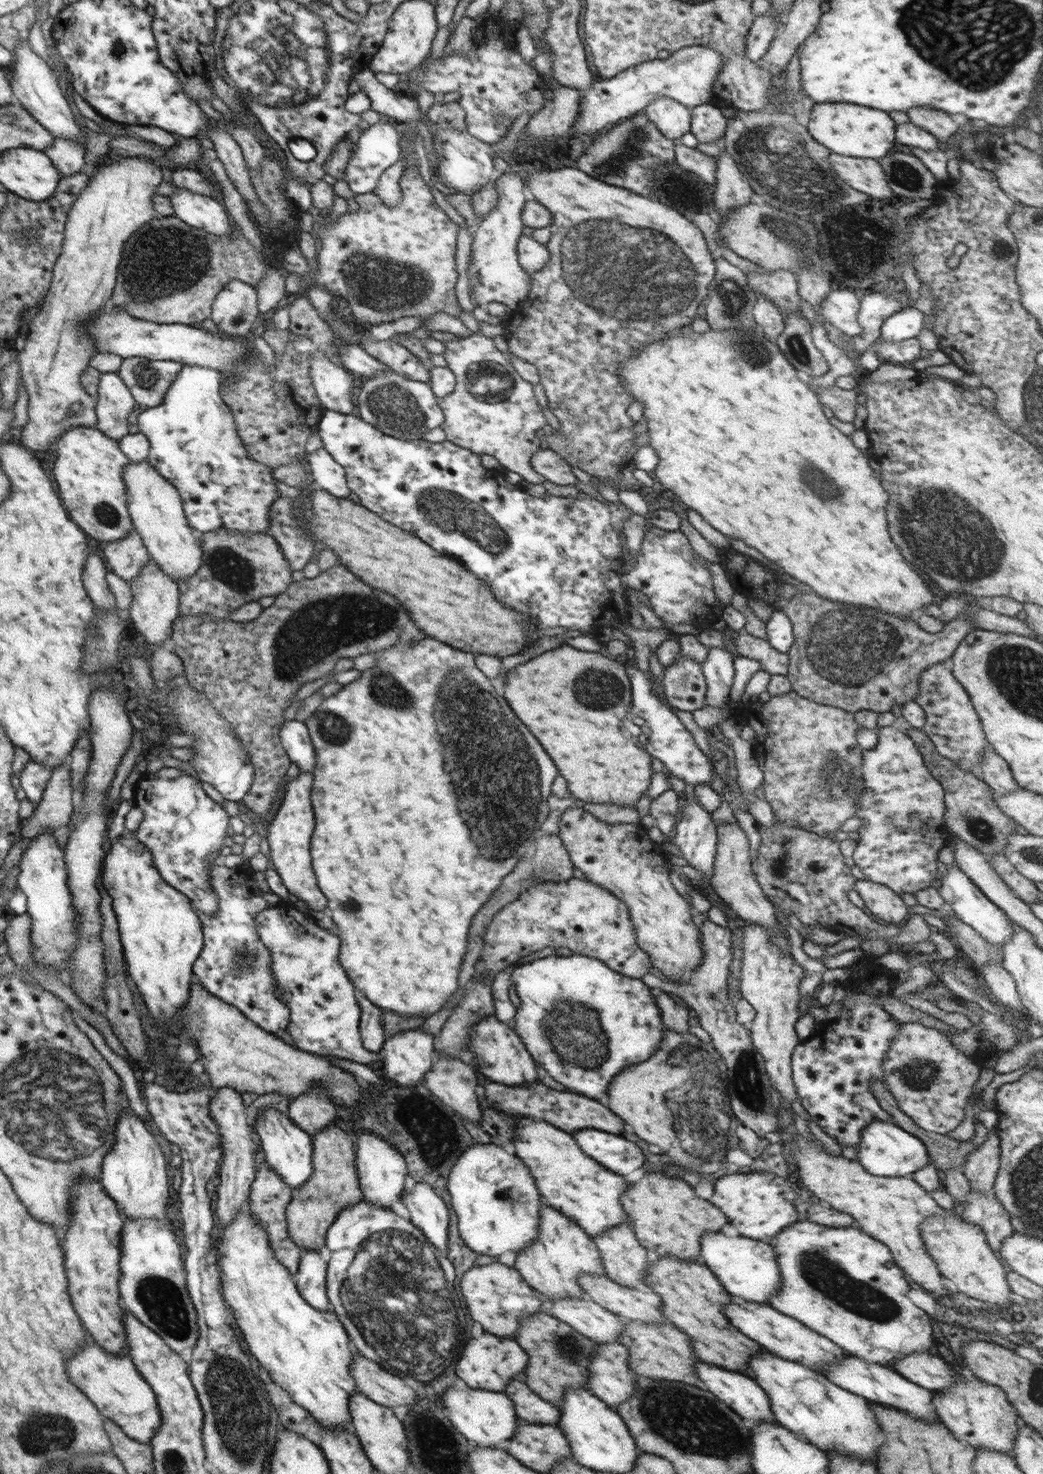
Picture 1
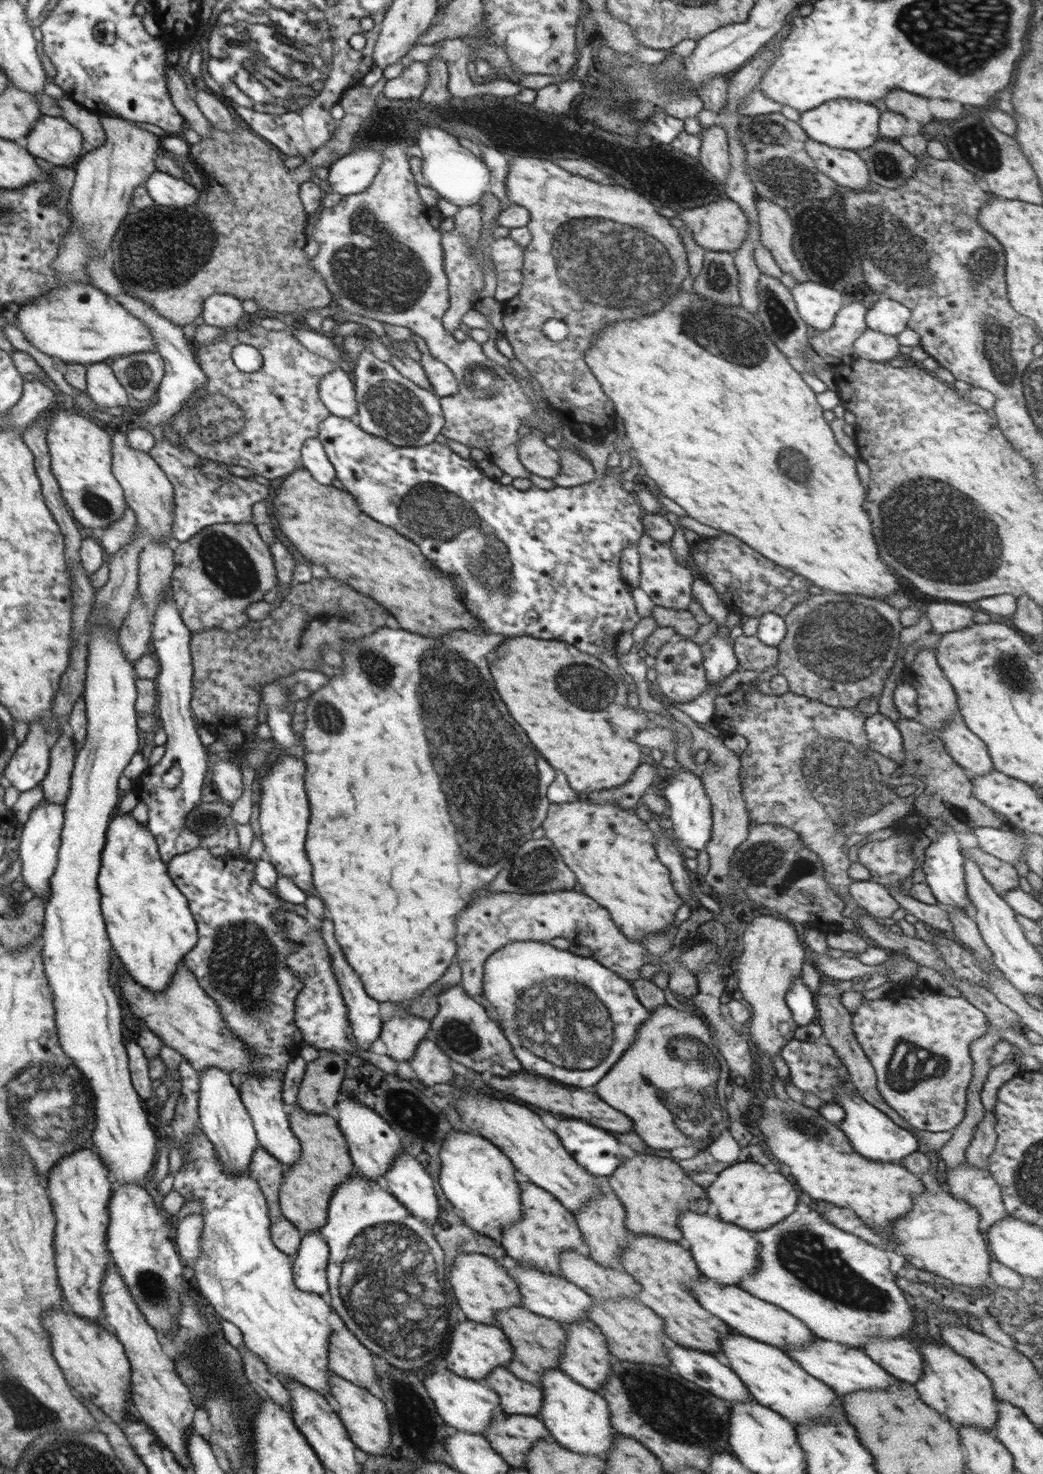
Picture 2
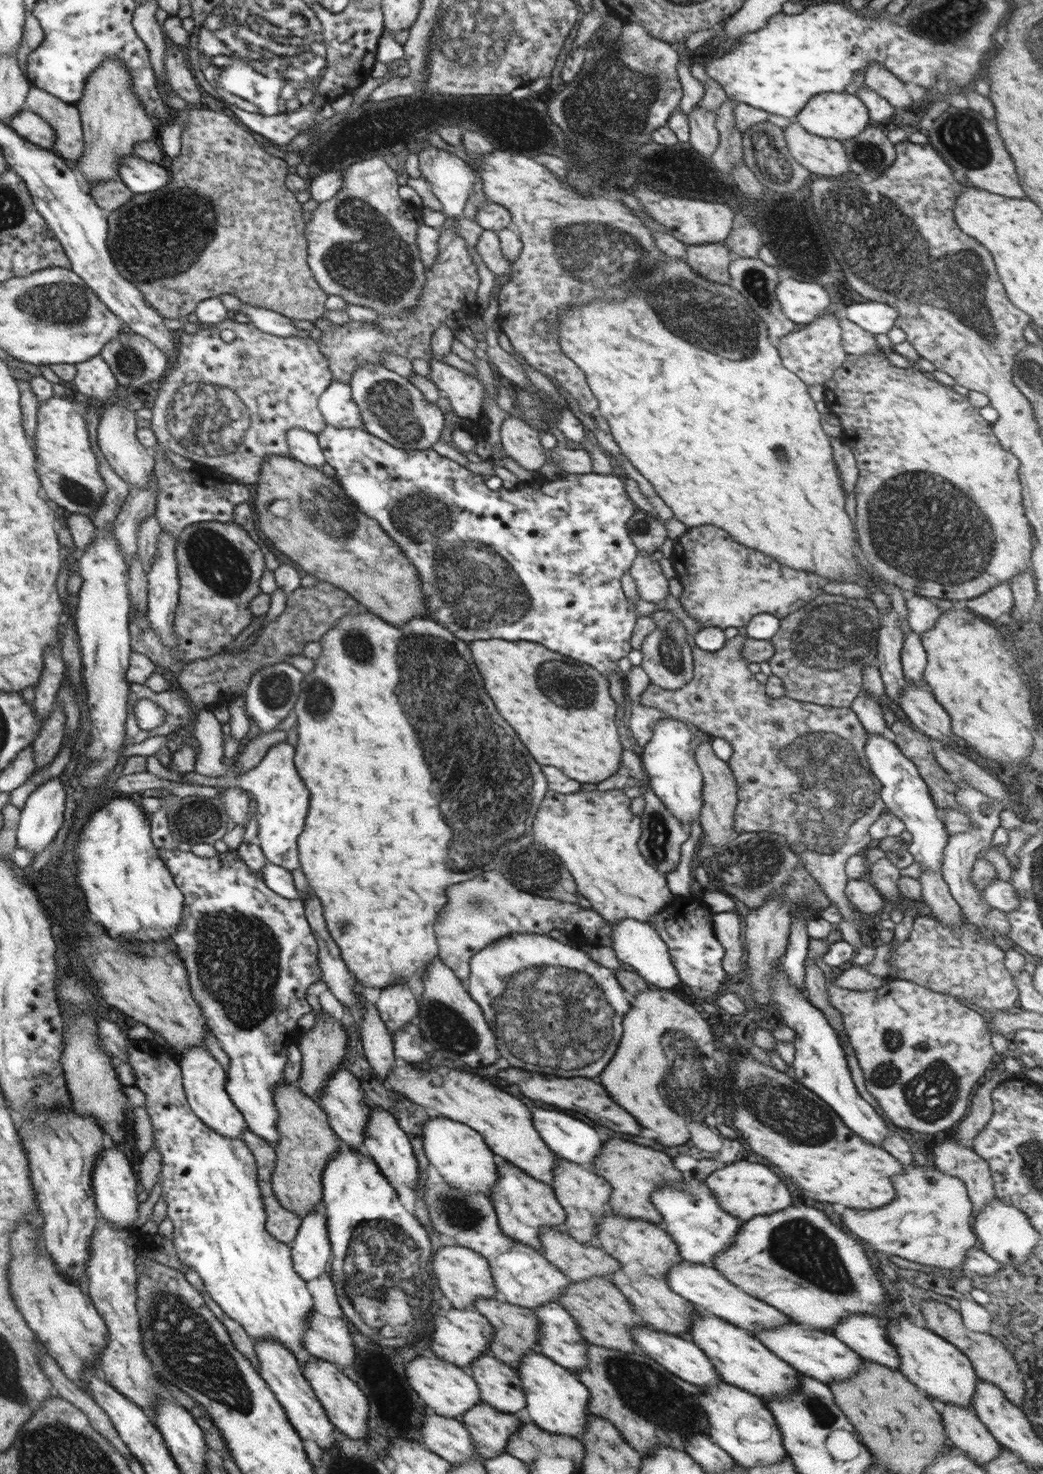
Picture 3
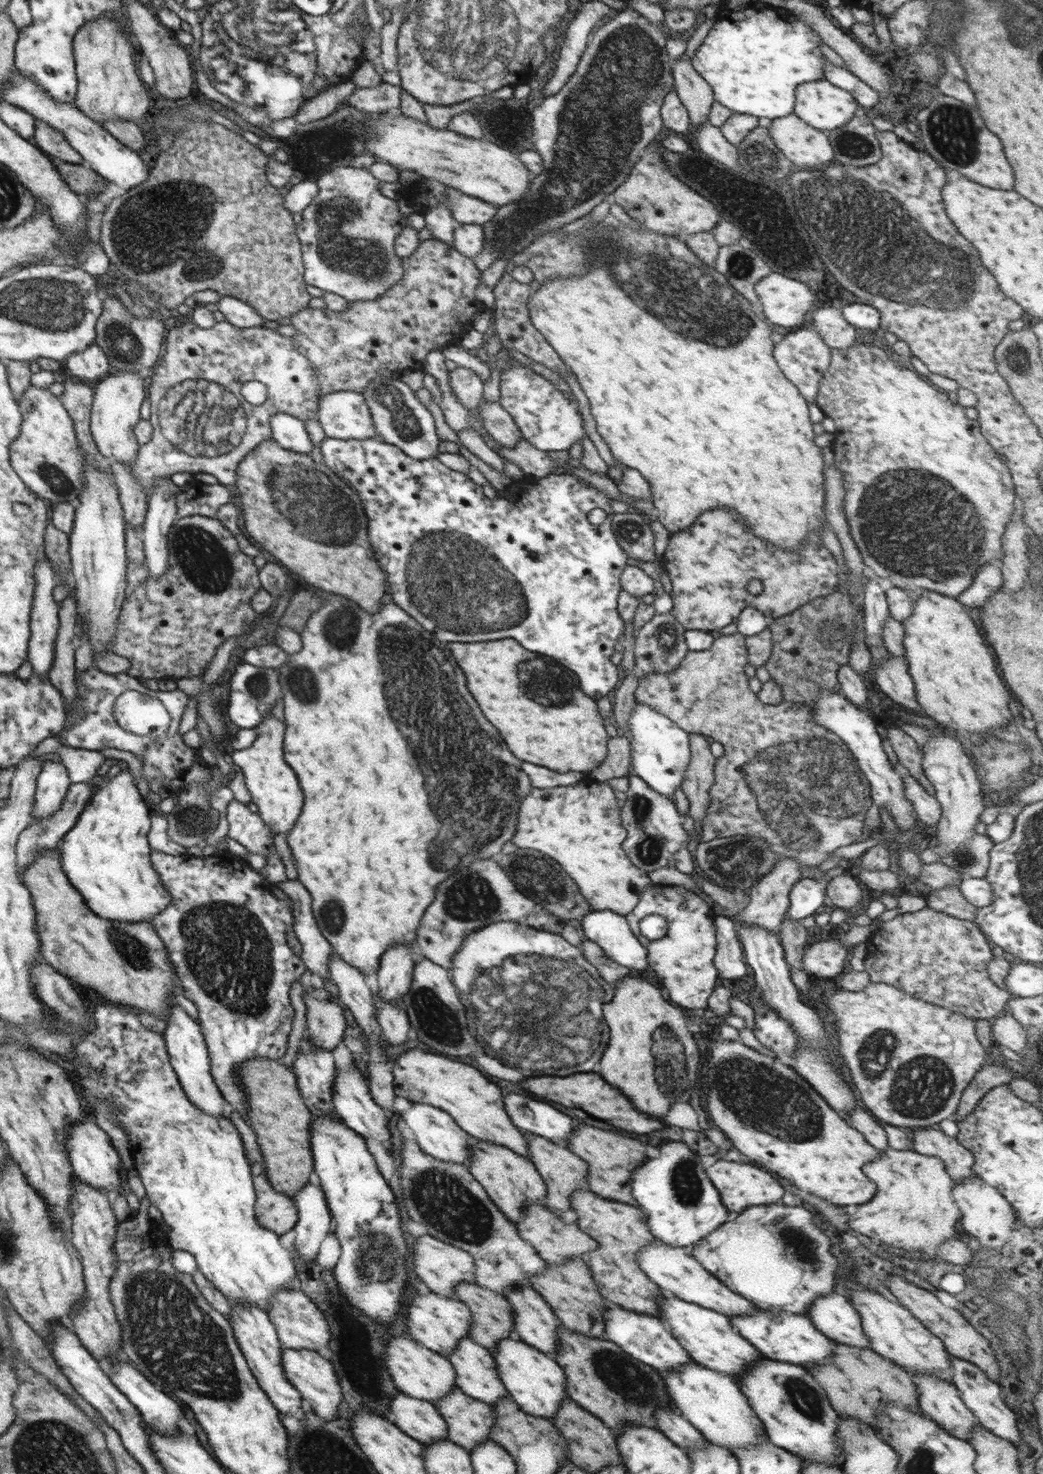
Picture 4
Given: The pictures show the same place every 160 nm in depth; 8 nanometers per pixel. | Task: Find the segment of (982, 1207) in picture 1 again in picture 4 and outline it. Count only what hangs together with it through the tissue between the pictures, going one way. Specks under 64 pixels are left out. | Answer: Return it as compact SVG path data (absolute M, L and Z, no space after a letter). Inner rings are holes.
M932 1127L912 1129L908 1133L911 1138L910 1148L926 1156L937 1156L955 1182L961 1183L975 1176L974 1155L956 1138Z

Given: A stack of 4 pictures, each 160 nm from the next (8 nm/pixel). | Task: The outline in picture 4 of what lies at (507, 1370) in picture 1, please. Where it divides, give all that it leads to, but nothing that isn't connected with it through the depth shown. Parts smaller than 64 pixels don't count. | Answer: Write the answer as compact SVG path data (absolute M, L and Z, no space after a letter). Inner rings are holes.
M432 1291L428 1294L420 1292L420 1294L410 1296L410 1300L406 1302L404 1316L406 1316L406 1326L408 1326L406 1335L437 1354L448 1356L456 1350L460 1340L470 1338L471 1312L458 1299L449 1299Z

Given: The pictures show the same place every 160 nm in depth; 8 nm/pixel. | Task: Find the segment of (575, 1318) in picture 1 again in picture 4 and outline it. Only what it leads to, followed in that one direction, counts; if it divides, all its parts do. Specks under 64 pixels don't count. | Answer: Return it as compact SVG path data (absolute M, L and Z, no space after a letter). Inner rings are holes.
M400 1126L399 1129L402 1136L402 1146L398 1152L400 1190L402 1206L408 1210L410 1219L424 1226L429 1236L470 1253L475 1260L476 1284L480 1287L486 1287L498 1294L514 1287L530 1287L530 1276L544 1272L548 1263L542 1260L532 1245L518 1236L517 1228L510 1220L506 1220L506 1216L496 1207L484 1187L470 1174L466 1165L435 1159L419 1148L419 1144L404 1127Z

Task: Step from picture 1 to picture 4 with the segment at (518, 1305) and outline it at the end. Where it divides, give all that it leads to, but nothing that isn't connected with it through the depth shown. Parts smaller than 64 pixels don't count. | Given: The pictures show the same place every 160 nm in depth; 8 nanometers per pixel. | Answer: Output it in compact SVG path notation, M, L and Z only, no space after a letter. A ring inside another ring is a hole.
M418 1236L416 1244L412 1247L411 1260L415 1264L414 1273L416 1276L422 1279L422 1282L433 1293L446 1298L456 1299L453 1288L458 1286L460 1282L476 1284L476 1267L474 1267L475 1260L472 1255L432 1236Z

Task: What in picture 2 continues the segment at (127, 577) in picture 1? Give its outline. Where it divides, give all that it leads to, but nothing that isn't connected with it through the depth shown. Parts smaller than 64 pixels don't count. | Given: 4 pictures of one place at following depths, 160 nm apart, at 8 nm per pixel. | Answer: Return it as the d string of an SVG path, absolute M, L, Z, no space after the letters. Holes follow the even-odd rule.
M126 505L122 516L117 520L108 524L108 528L100 531L100 544L106 554L106 559L125 547L132 539L133 532L137 527L137 518L135 512Z

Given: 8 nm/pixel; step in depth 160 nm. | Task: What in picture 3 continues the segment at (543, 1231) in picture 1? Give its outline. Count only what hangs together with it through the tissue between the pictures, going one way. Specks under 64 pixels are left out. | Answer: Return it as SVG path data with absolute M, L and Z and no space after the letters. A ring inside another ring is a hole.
M505 1160L497 1166L497 1181L491 1192L491 1203L497 1215L498 1224L506 1238L526 1244L543 1254L540 1243L540 1227L556 1227L560 1232L567 1232L566 1210L562 1209L555 1192L550 1185L526 1174L521 1168Z

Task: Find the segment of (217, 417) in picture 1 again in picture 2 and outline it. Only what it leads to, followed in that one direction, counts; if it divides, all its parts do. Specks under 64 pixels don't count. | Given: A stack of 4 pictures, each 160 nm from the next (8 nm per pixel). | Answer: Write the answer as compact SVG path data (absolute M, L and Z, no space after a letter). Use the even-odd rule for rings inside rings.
M96 256L90 258L86 264L92 285L96 289L104 290L109 298L119 302L130 315L140 319L148 327L153 341L157 344L156 351L164 359L165 375L158 388L158 402L154 407L150 406L141 411L140 427L155 436L155 445L148 454L153 456L174 489L173 499L176 503L173 508L171 535L175 538L175 544L186 542L193 534L200 533L200 530L214 524L250 524L252 505L264 500L270 494L268 487L248 478L232 475L226 470L227 465L222 462L194 454L171 428L173 416L194 396L205 393L208 384L208 378L195 359L191 342L184 338L178 326L158 316L154 308L148 308L148 304L143 303L138 297L127 295L112 268L109 257Z

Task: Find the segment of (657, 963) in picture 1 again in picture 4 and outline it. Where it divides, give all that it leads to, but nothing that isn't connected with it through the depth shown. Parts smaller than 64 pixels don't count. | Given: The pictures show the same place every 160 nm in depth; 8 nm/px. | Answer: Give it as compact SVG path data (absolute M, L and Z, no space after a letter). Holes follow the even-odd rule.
M578 781L577 783L572 784L572 786L558 786L558 788L530 788L530 794L522 800L522 804L520 804L518 809L518 826L515 828L516 834L514 834L514 838L511 838L509 841L512 844L516 844L518 848L530 848L530 850L538 850L542 854L550 857L550 859L554 859L566 873L568 873L574 882L578 885L579 891L584 895L584 898L589 902L592 910L613 910L616 914L621 914L622 916L626 916L639 901L639 894L643 891L643 888L646 888L652 883L648 878L646 872L640 871L640 869L636 869L632 863L630 863L630 859L626 857L626 853L624 849L621 847L621 844L624 842L626 838L627 832L624 830L624 827L621 823L620 818L620 806L618 806L619 802L614 794L614 790L609 786L609 784L601 783L600 781L590 782L590 784L585 781Z

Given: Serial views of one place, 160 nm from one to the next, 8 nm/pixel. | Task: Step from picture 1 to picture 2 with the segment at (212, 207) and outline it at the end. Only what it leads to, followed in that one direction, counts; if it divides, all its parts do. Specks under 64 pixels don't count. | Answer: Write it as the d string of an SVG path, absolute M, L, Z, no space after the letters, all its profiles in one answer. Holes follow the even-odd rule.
M162 171L152 172L143 185L156 205L183 209L199 199L200 192L190 182Z

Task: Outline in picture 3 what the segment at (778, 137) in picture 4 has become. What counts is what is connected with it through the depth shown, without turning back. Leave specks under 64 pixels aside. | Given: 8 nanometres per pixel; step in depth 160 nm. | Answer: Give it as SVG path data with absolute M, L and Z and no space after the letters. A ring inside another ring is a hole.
M797 120L783 128L789 153L815 176L852 176L850 161L839 140L810 134Z

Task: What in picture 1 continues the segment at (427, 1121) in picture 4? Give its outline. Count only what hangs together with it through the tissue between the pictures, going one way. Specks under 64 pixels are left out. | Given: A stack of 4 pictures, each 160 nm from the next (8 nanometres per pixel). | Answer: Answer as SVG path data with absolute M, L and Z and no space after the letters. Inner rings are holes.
M476 1143L470 1145L456 1160L447 1176L452 1207L458 1217L458 1231L468 1248L479 1255L500 1256L528 1248L538 1238L540 1208L544 1199L539 1193L528 1167L515 1154L509 1154L499 1145Z

